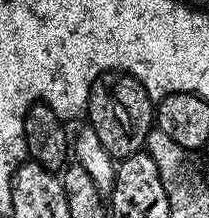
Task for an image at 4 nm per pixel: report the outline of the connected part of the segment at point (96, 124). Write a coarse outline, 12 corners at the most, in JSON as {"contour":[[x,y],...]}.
{"contour":[[99,76],[85,120],[121,161],[146,149],[155,104],[137,78]]}

